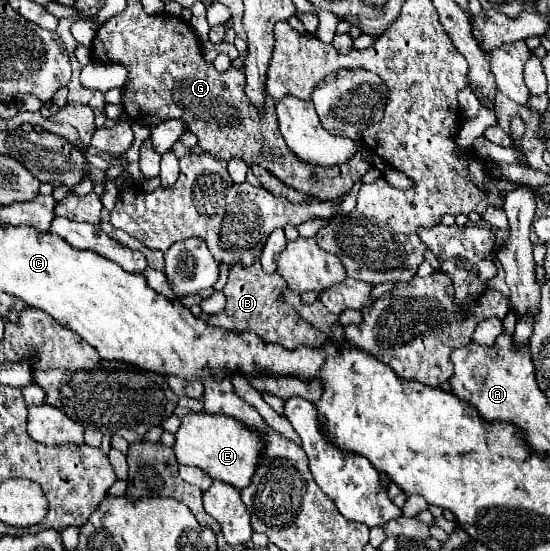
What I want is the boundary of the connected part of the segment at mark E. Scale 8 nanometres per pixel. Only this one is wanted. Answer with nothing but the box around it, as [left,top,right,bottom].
[173,413,263,489]

